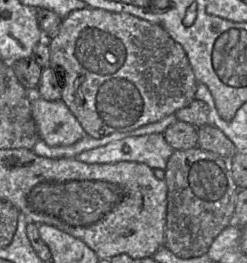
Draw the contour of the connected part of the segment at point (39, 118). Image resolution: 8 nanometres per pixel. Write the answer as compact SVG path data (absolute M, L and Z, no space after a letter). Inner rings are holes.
M41 97L33 100L31 112L40 139L49 146L69 146L86 135L62 99L47 101Z

